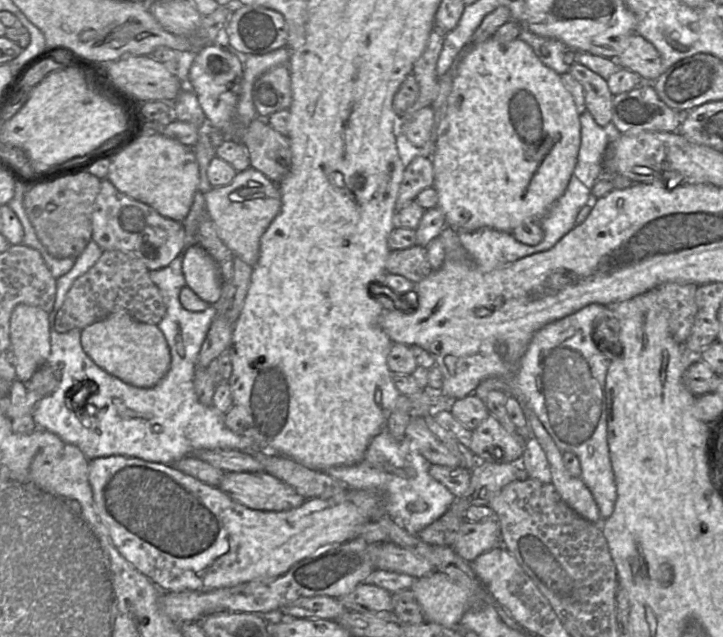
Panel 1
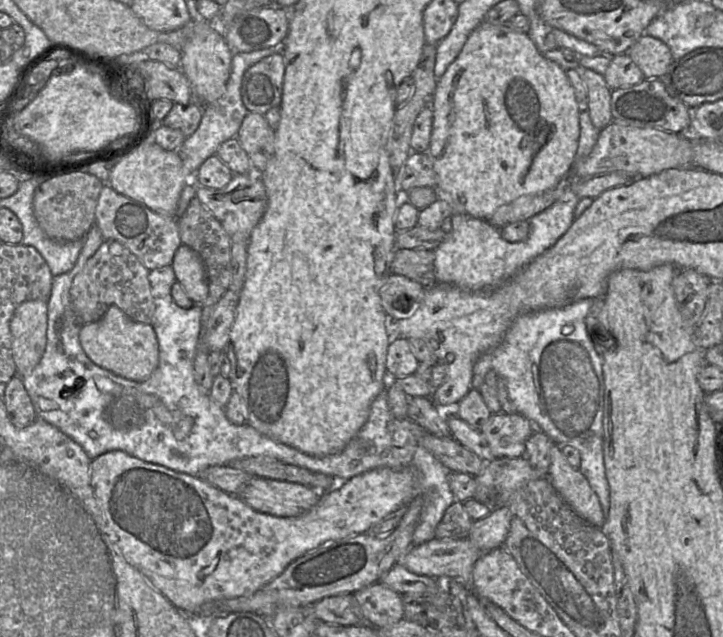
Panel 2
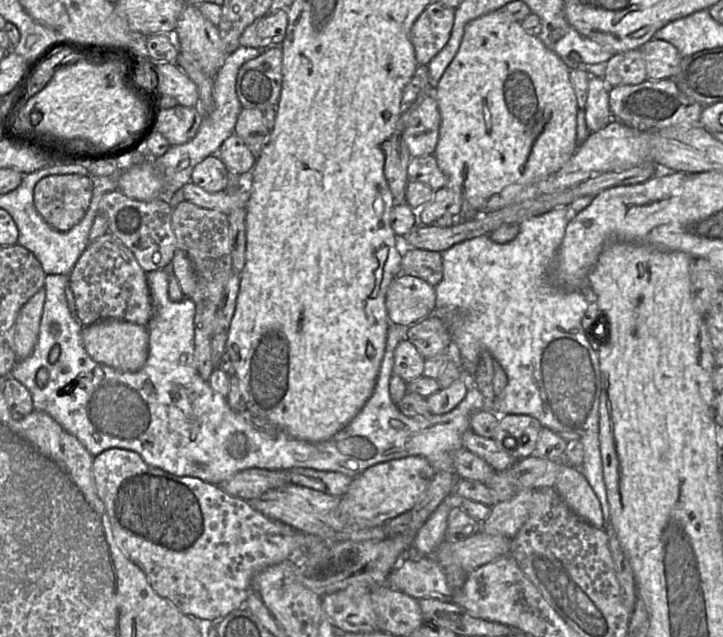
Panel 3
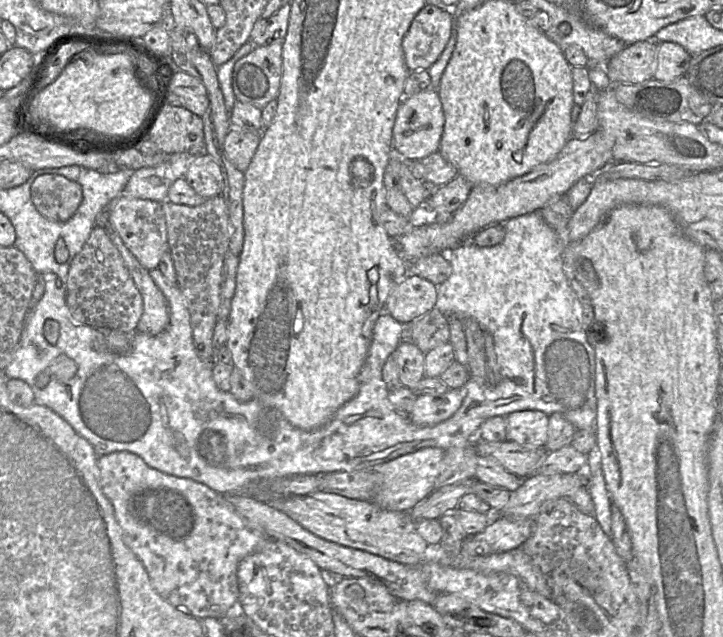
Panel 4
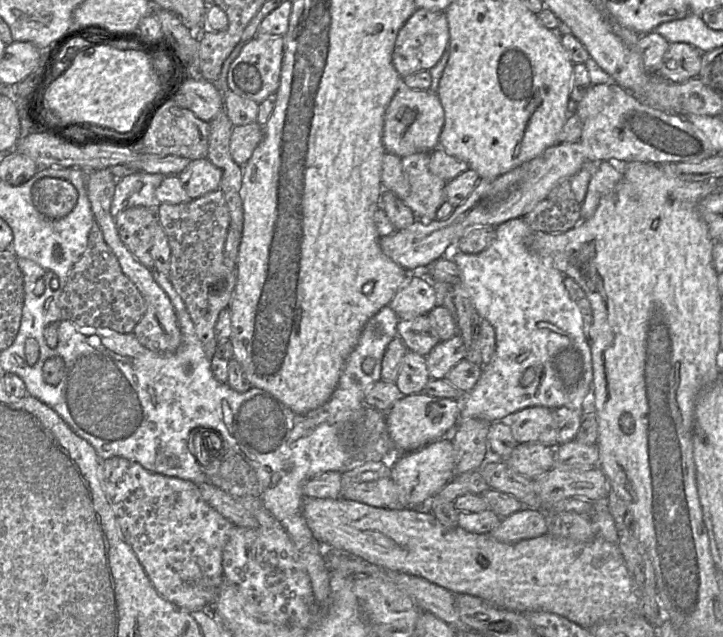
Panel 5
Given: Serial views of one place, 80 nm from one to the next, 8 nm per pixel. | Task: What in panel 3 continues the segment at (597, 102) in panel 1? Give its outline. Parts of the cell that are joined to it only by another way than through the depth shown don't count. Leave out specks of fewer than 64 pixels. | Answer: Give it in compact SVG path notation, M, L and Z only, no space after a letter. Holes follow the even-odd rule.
M590 76L585 106L587 129L594 133L613 119L609 106L609 87L601 77Z

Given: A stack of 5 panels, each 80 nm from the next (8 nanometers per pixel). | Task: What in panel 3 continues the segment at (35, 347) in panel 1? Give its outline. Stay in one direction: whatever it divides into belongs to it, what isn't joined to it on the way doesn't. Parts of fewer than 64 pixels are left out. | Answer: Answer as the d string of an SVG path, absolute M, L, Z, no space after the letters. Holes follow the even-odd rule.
M43 287L22 306L17 315L14 347L19 360L30 356L37 343L45 296Z

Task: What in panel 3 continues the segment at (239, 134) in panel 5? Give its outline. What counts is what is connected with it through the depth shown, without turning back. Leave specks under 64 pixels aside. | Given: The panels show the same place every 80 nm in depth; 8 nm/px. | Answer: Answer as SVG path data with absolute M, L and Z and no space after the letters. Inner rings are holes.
M235 132L223 142L218 157L225 164L228 172L240 175L249 175L256 162L248 146Z

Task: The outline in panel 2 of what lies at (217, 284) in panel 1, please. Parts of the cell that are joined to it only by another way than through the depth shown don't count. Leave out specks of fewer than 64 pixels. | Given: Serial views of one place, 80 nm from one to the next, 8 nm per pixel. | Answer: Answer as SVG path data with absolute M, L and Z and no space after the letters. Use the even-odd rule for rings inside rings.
M181 244L175 252L171 266L176 280L180 282L187 296L194 303L204 303L209 292L208 278L199 254L191 247Z

